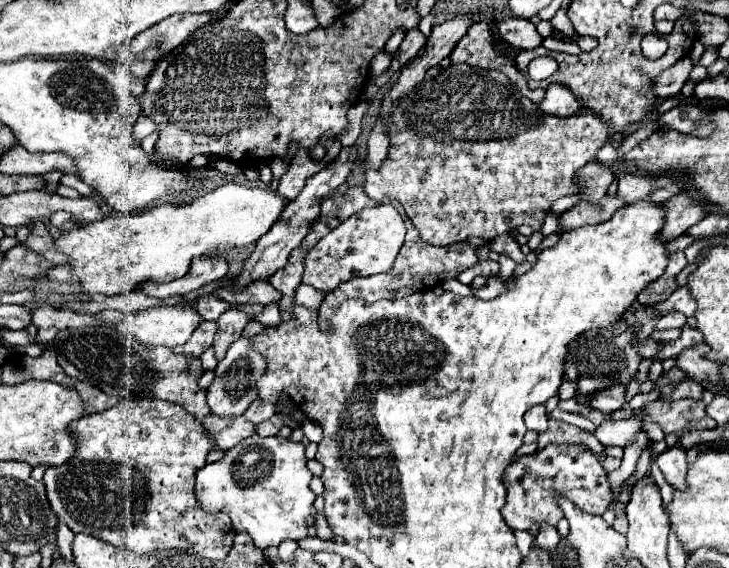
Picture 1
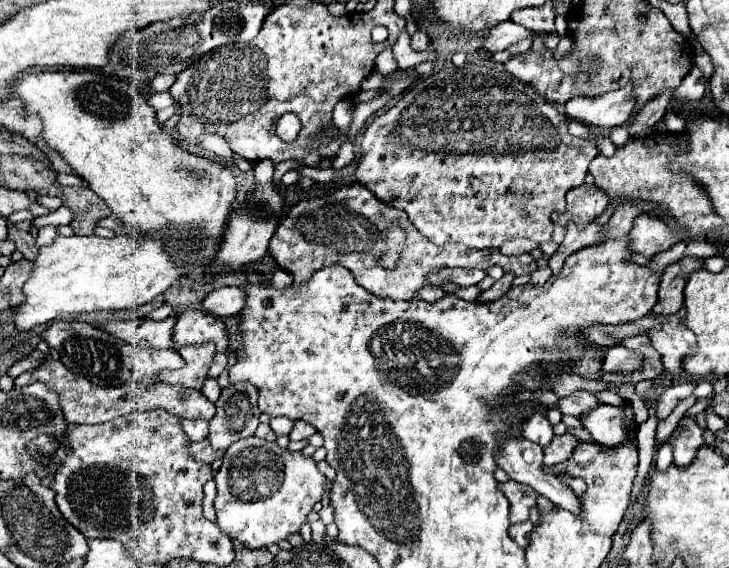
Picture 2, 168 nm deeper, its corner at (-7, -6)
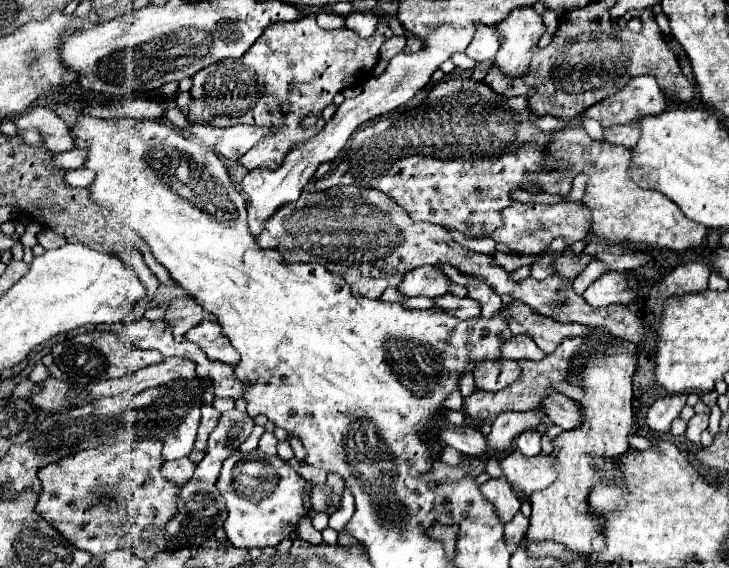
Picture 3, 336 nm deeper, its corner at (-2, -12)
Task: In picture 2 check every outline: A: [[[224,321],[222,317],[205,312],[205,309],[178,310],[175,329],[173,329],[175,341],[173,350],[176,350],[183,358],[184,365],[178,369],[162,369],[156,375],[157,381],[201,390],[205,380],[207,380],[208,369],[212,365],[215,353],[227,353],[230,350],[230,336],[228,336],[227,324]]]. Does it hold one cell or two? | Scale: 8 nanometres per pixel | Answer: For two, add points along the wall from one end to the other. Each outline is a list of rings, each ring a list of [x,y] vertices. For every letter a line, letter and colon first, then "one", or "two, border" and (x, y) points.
A: two, border (176, 350), (182, 345), (211, 343), (216, 352)

